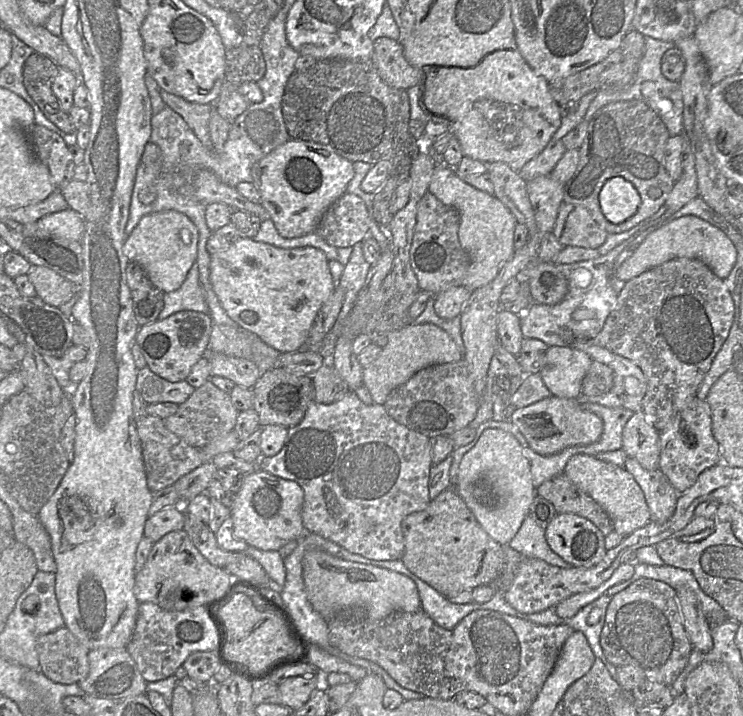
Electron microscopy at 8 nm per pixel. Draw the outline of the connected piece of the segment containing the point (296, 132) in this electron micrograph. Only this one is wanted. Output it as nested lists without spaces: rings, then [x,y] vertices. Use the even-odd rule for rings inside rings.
[[[316,60],[310,68],[291,74],[282,97],[281,112],[290,139],[328,146],[351,163],[364,162],[374,166],[380,161],[391,162],[391,173],[374,193],[372,207],[373,219],[380,226],[388,227],[393,217],[390,203],[395,189],[410,177],[413,162],[424,150],[410,132],[407,90],[387,85],[372,60]]]

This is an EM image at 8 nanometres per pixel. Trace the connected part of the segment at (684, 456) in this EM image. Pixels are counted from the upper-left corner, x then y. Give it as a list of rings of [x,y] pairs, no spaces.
[[[694,397],[659,432],[659,470],[677,491],[683,493],[704,470],[721,462],[721,450],[712,433],[711,411],[706,400]]]

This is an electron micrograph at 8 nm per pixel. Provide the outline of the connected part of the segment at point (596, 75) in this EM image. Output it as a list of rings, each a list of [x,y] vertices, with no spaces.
[[[631,28],[623,37],[620,45],[602,61],[572,74],[564,79],[549,82],[549,90],[558,104],[561,116],[573,113],[580,99],[587,93],[597,90],[622,90],[628,87],[636,76],[641,58],[645,52],[645,36]]]

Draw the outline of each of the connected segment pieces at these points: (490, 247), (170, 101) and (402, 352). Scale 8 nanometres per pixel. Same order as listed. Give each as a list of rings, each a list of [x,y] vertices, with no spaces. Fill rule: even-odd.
[[[442,158],[439,159],[428,191],[443,204],[456,209],[460,215],[459,241],[470,257],[470,265],[461,286],[473,291],[494,280],[513,255],[517,220],[494,195],[470,186],[458,176],[455,168],[445,165]]]
[[[161,89],[160,96],[167,107],[171,108],[184,119],[201,143],[211,148],[208,123],[214,104],[191,103]]]
[[[411,323],[390,333],[387,344],[377,358],[363,367],[362,380],[373,402],[383,405],[389,394],[408,381],[418,371],[432,365],[458,362],[464,358],[455,341],[442,328],[433,323]]]

